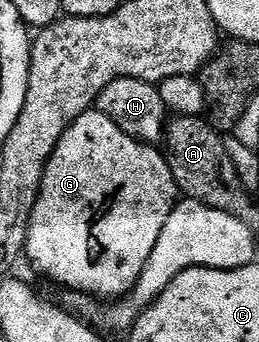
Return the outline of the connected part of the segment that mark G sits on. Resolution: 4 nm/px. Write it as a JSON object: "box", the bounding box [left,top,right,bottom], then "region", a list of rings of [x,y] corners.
{"box":[24,111,178,299],"region":[[[95,111],[82,114],[65,131],[46,163],[24,244],[29,263],[46,280],[92,297],[123,299],[131,293],[146,259],[150,259],[150,251],[154,251],[154,243],[158,243],[158,235],[162,235],[162,227],[166,227],[166,219],[170,219],[178,203],[167,156],[158,150],[126,135],[118,123]]]}

